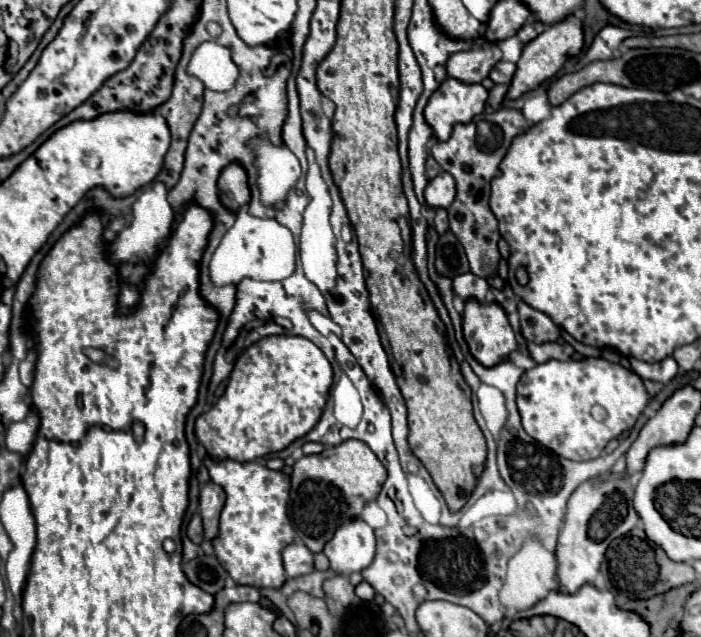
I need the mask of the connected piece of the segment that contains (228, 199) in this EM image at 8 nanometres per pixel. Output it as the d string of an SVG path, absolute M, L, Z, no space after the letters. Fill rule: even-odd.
M229 164L221 172L217 186L219 186L219 200L227 210L237 212L241 206L245 206L249 202L247 174L241 166Z

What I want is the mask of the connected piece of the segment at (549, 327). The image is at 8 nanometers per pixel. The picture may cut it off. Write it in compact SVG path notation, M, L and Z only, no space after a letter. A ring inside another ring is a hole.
M519 302L517 310L521 316L521 334L525 340L543 344L543 342L555 342L559 338L561 334L559 326L555 326L553 320L543 312L527 306L525 302Z

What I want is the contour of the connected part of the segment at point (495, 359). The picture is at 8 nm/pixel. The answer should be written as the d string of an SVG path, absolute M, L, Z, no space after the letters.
M469 300L465 304L465 314L463 314L463 336L465 336L465 342L469 346L469 352L473 354L473 358L491 368L495 364L499 364L501 360L505 360L513 350L517 350L517 338L515 338L515 332L503 312L503 308L495 302L491 304L485 304L481 306L477 300Z

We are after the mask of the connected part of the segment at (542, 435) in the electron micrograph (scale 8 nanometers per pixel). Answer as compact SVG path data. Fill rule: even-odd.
M583 358L583 360L569 360L569 362L547 360L531 370L525 370L517 384L517 408L525 432L533 436L539 444L545 444L545 448L569 460L597 458L609 440L633 428L635 420L639 418L647 402L649 402L649 394L641 378L635 372L623 368L621 364L609 362L605 358Z

